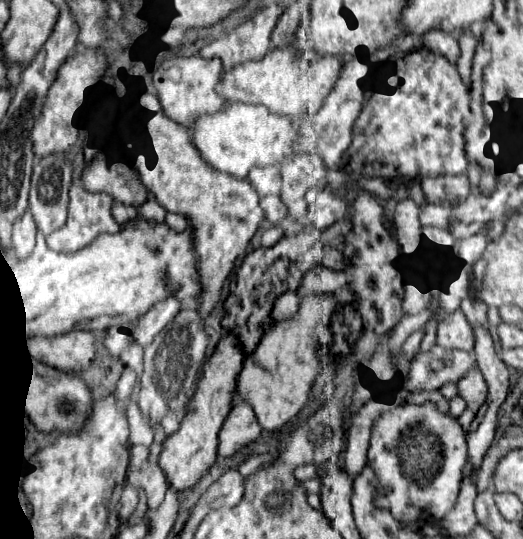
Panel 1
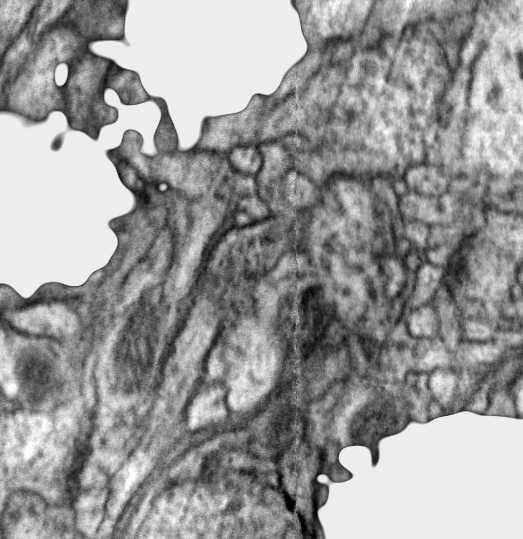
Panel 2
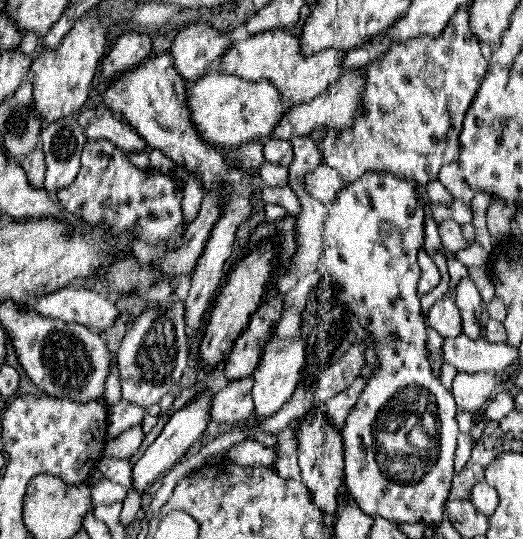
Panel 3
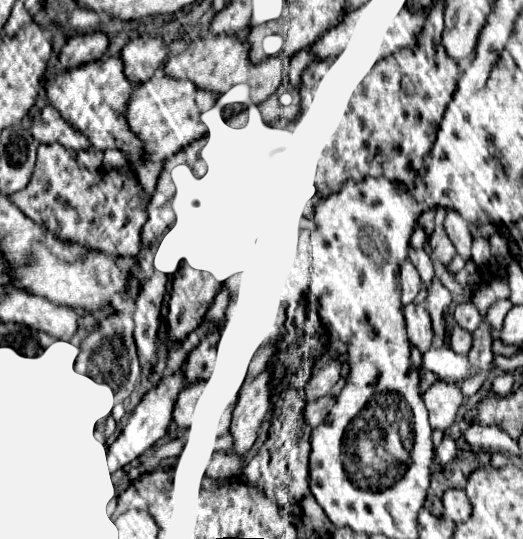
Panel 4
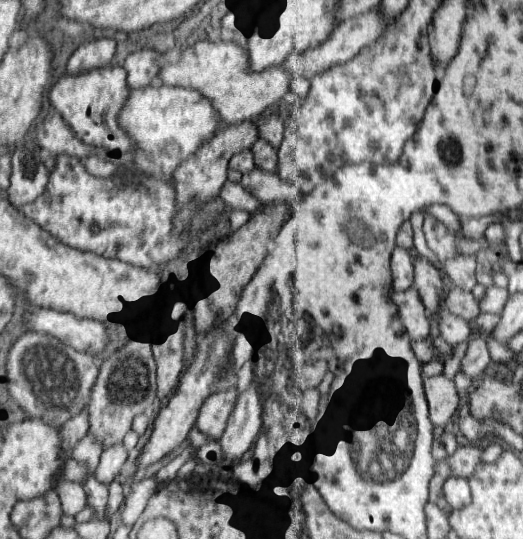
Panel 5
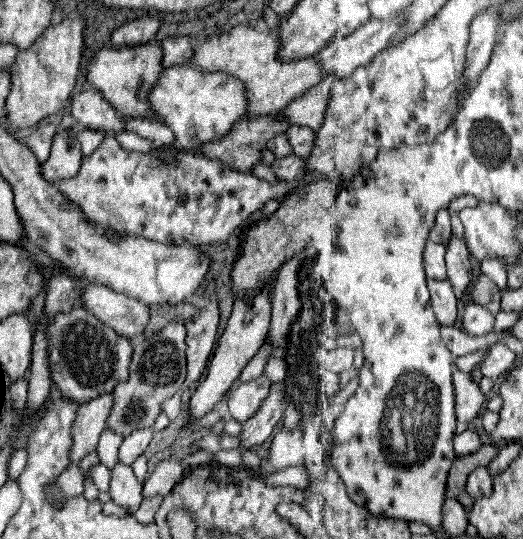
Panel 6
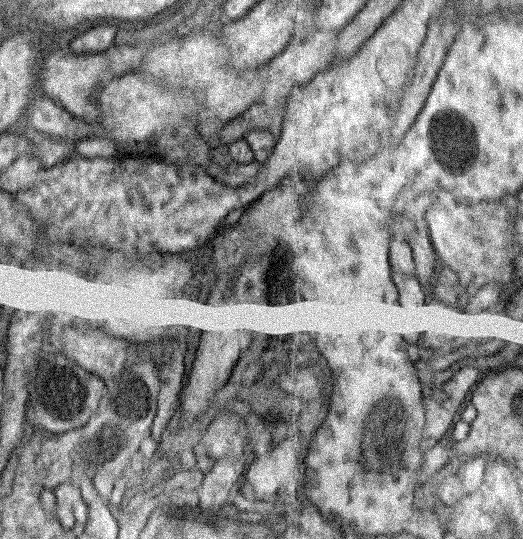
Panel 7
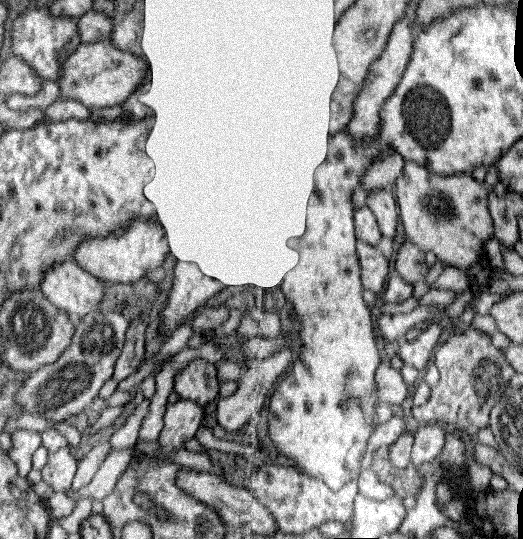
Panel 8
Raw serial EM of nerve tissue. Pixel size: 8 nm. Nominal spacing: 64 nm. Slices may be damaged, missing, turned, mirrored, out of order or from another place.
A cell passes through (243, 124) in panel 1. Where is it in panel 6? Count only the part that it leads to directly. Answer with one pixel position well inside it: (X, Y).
(200, 108)

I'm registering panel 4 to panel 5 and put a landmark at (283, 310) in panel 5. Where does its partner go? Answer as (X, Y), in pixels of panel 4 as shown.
(298, 320)

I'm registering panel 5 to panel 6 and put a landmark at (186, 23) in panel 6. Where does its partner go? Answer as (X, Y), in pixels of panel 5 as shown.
(142, 43)

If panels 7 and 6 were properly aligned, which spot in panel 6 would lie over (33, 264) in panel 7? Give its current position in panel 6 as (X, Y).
(66, 257)

